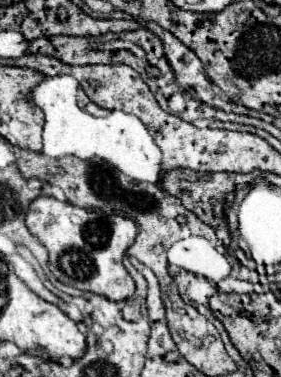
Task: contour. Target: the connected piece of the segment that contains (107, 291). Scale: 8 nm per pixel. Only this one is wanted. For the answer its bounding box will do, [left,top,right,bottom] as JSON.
[26,195,136,301]

